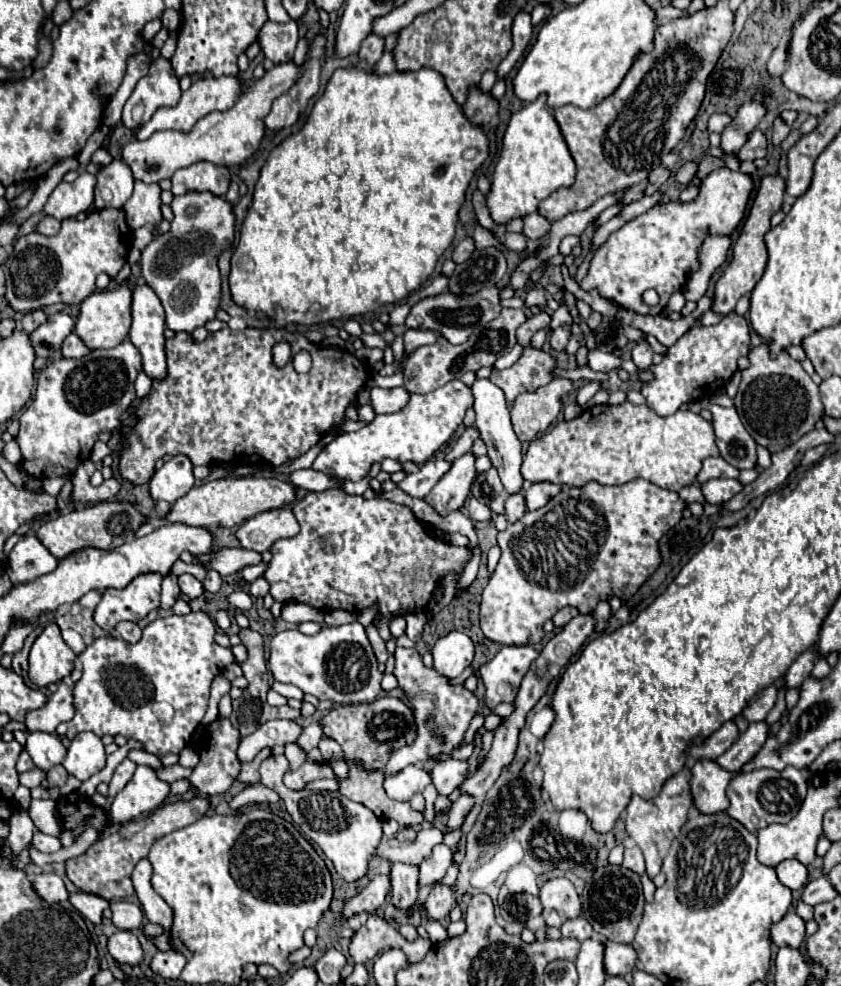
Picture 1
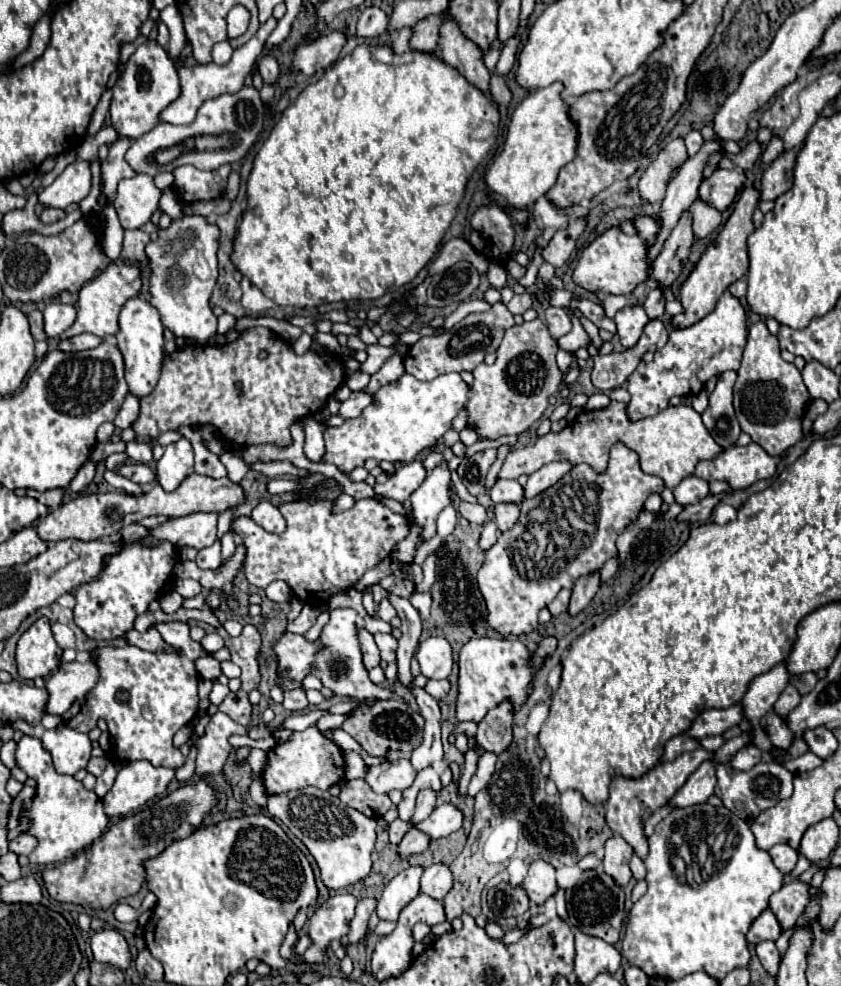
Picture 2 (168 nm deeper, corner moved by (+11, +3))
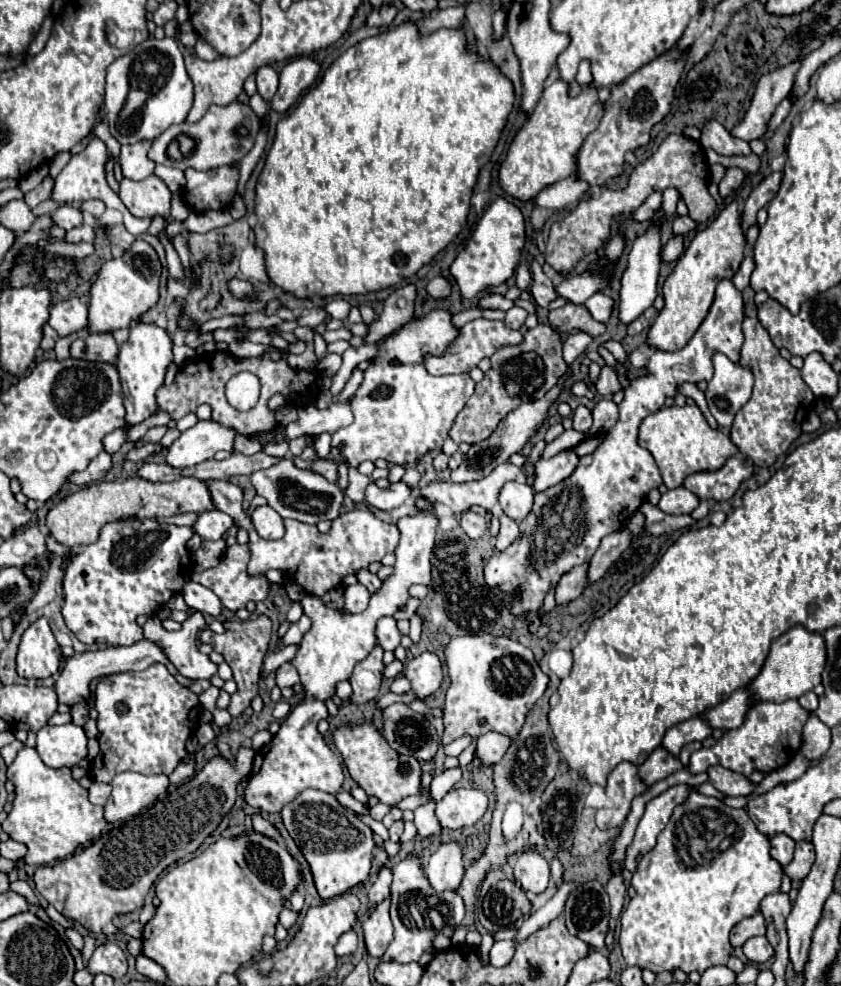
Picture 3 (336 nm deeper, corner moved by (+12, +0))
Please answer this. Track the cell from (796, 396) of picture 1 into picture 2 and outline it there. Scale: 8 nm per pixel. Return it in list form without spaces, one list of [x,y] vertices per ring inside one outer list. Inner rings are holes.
[[[764,320],[754,322],[748,330],[748,344],[734,384],[734,410],[742,432],[746,432],[768,454],[782,454],[804,438],[802,418],[808,400],[810,394],[800,370],[782,360],[778,340],[768,332]]]

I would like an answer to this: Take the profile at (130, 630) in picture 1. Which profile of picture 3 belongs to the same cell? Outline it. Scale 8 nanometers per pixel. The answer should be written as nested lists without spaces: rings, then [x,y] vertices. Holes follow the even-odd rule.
[[[193,611],[185,621],[183,627],[175,633],[169,633],[161,627],[159,617],[149,617],[143,633],[145,639],[161,645],[169,657],[169,661],[175,665],[175,669],[187,677],[187,679],[211,679],[217,673],[217,665],[209,661],[207,655],[199,653],[197,649],[197,633],[207,627],[207,621],[203,613]]]

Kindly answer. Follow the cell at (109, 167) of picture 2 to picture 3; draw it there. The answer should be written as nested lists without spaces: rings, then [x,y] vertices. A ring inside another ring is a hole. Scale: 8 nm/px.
[[[141,141],[135,145],[123,145],[121,147],[121,169],[123,177],[127,179],[145,179],[153,173],[155,163],[149,159],[149,147],[153,141]]]

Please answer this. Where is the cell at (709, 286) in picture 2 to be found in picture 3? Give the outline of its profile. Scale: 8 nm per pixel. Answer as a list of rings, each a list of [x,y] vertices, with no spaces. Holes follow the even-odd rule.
[[[731,201],[705,229],[695,233],[695,237],[691,239],[689,247],[679,257],[675,269],[665,279],[665,283],[663,283],[665,307],[659,311],[657,319],[649,327],[647,341],[645,341],[647,347],[659,349],[659,351],[679,351],[679,349],[683,349],[689,343],[689,339],[693,337],[693,333],[699,329],[701,321],[707,317],[707,311],[709,311],[709,307],[713,303],[713,295],[715,295],[717,283],[739,269],[739,265],[743,261],[743,255],[745,255],[745,235],[743,235],[743,229],[741,229],[741,211],[737,211],[737,203]]]

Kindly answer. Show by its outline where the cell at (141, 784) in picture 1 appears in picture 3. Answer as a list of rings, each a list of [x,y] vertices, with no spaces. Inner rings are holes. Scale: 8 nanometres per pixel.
[[[123,771],[115,775],[111,787],[113,791],[105,805],[105,819],[109,823],[137,815],[141,809],[165,795],[169,779],[165,775],[143,775],[135,771]]]

